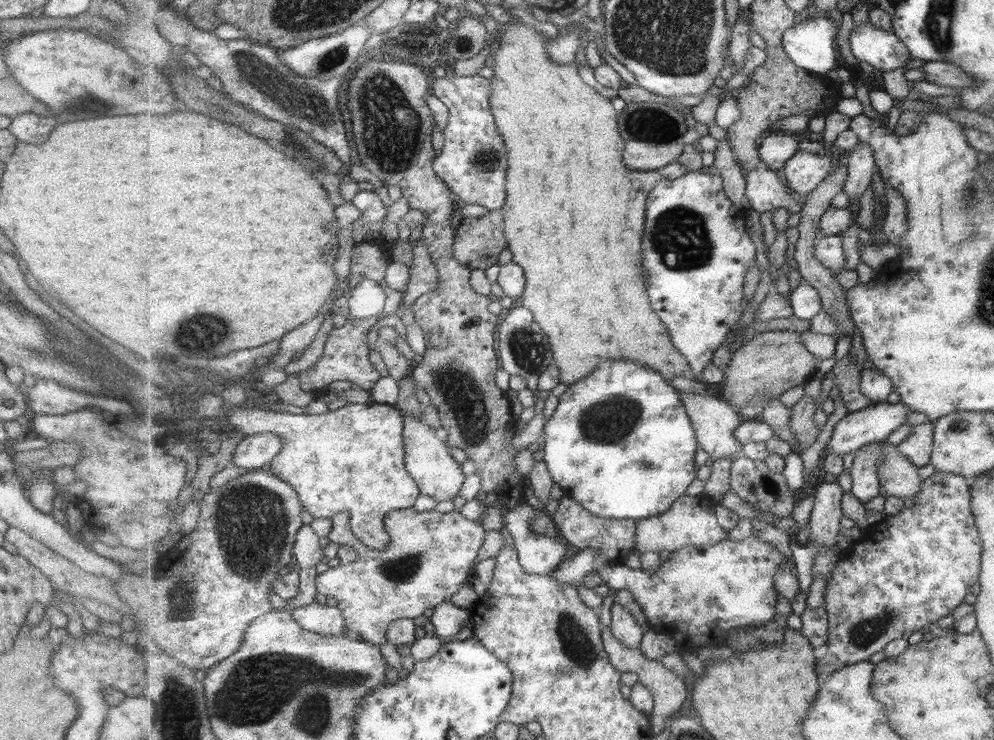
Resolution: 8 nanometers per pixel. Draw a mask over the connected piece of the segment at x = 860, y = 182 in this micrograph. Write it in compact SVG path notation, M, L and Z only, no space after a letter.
M859 143L850 153L848 179L844 186L847 197L851 200L861 198L867 188L872 186L876 170L878 168L873 150L866 143Z

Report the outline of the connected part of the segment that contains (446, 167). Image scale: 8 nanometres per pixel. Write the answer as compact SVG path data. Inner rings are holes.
M455 73L432 77L433 93L449 110L449 121L444 129L445 143L436 155L434 168L449 185L459 204L475 204L491 211L503 210L507 202L505 170L507 148L492 113L492 81L479 74L459 76Z

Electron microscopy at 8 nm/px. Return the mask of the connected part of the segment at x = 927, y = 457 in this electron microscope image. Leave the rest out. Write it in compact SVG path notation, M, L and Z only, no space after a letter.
M930 421L913 427L898 449L918 467L930 464L934 451L934 423Z

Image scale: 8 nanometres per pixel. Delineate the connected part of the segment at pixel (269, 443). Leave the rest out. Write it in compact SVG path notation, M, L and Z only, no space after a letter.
M274 432L248 435L243 439L234 452L232 462L239 468L255 471L267 464L281 452L283 441Z

